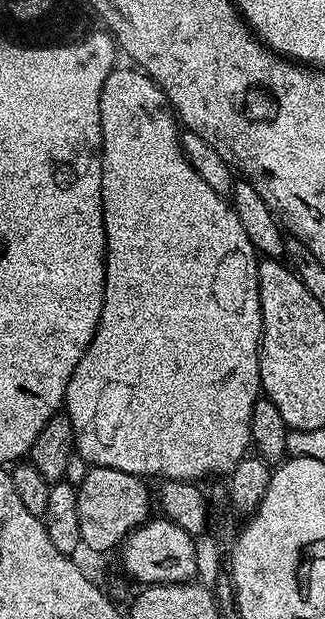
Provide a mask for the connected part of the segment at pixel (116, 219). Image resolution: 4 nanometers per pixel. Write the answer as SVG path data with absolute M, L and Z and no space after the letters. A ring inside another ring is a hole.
M114 68L107 76L107 80L101 89L101 95L99 96L101 167L103 168L101 199L103 200L103 220L105 221L105 295L103 296L103 312L101 313L101 319L97 325L95 336L91 340L91 344L87 348L83 360L79 360L79 368L75 368L75 372L67 384L67 392L65 393L65 401L63 403L63 414L69 418L70 426L73 429L72 445L75 447L76 453L81 454L89 466L119 468L119 472L127 472L128 474L136 474L138 476L158 474L158 479L161 480L173 479L175 481L190 483L194 480L199 480L197 478L203 477L204 474L222 474L222 476L228 476L233 473L235 464L239 464L239 460L250 453L251 439L249 433L251 432L251 412L255 408L259 395L262 393L261 373L259 372L259 360L261 359L261 305L259 304L259 280L261 277L257 271L259 255L254 250L251 240L243 228L243 224L239 224L239 216L234 212L232 205L222 195L217 194L215 188L211 188L211 184L207 184L207 180L203 180L203 176L199 176L199 172L195 172L195 168L191 166L187 160L187 156L181 151L179 122L161 87L140 69L128 69L121 70L121 68Z

